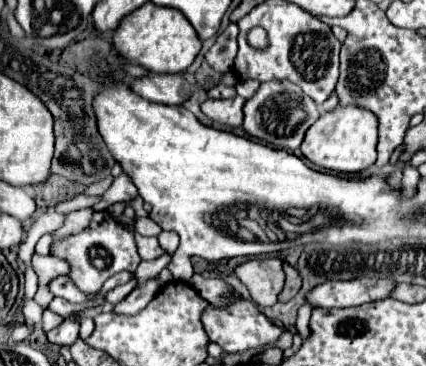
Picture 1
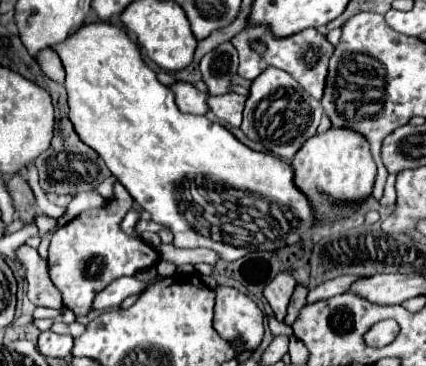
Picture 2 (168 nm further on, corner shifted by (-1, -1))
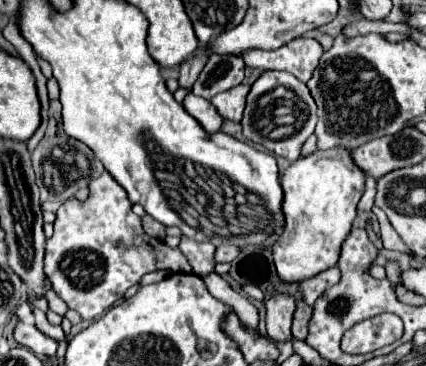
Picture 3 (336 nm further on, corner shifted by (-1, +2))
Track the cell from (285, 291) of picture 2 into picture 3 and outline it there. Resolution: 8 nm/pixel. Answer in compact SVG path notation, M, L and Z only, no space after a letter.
M276 292L270 300L266 300L266 328L268 336L276 342L290 340L290 324L292 314L296 310L296 298L286 292Z

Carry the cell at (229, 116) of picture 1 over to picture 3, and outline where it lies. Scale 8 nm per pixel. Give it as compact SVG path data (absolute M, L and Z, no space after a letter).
M236 86L236 88L230 88L226 92L220 92L212 98L212 104L216 106L218 114L226 120L234 120L234 122L240 122L242 120L242 112L244 112L244 104L246 104L246 94L248 94L250 86Z

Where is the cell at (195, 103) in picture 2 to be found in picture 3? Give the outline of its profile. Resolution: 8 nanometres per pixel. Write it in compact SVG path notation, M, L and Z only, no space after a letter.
M188 94L186 98L184 98L184 108L186 108L186 112L190 114L190 116L194 116L200 124L202 124L202 128L206 130L206 132L216 132L216 130L220 130L220 124L222 124L222 116L216 112L216 108L210 104L210 100L206 100L206 98L202 98L202 96L196 96L196 94Z

